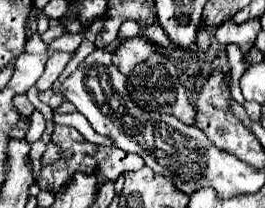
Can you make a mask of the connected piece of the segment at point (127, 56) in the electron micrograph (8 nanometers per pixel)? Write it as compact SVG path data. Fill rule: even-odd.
M136 37L136 39L128 39L124 41L112 55L112 61L116 63L116 67L128 75L132 71L132 67L144 59L148 59L148 55L156 53L154 45L144 39L144 37Z

